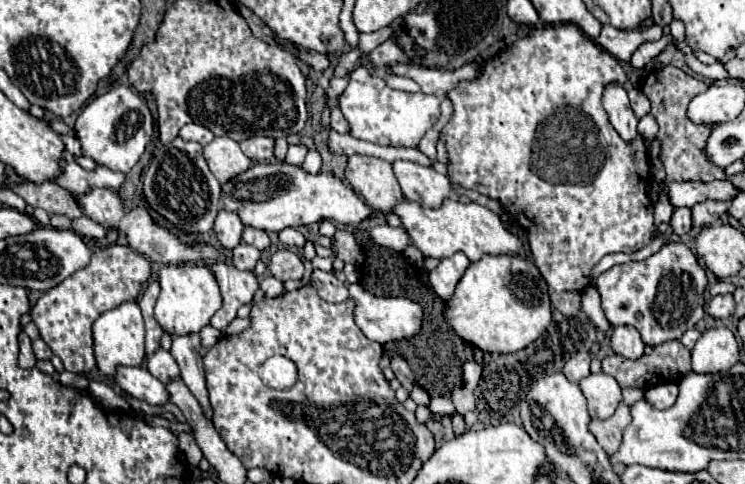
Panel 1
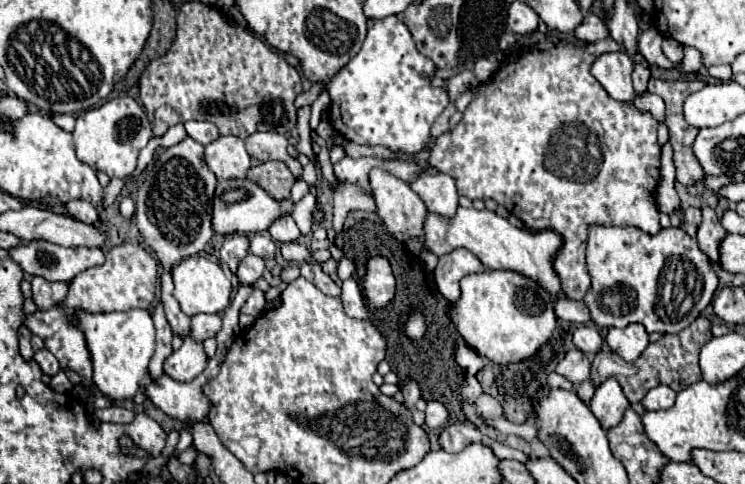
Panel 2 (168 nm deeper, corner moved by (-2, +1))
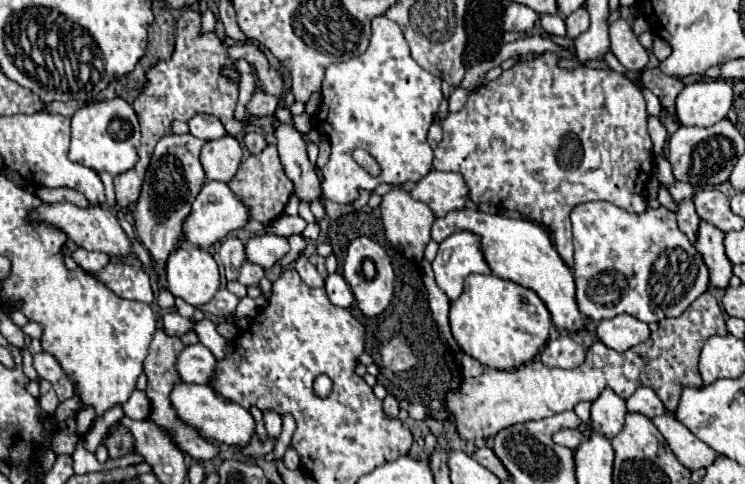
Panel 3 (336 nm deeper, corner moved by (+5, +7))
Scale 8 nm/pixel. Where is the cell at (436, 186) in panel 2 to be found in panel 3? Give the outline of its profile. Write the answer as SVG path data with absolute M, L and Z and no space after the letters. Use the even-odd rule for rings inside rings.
M431 170L411 190L411 198L425 202L437 218L453 210L463 210L467 194L469 194L469 188L461 174L437 172L437 170Z

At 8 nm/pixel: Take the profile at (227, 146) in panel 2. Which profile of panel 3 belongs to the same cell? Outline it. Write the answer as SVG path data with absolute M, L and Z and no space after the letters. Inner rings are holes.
M223 136L219 140L211 140L201 150L201 164L209 180L229 182L239 164L241 164L243 150L233 136Z

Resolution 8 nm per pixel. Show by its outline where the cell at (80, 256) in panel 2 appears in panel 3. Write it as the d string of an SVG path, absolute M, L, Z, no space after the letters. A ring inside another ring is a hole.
M77 248L77 250L73 252L73 258L75 258L75 262L77 262L83 270L87 270L87 272L91 272L91 274L101 272L101 270L109 264L109 260L111 260L109 254L89 252L89 250L83 250L83 248Z

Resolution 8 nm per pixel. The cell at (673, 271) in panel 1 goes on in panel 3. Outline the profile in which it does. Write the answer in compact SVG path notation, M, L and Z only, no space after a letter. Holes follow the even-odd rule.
M585 202L571 210L571 224L575 244L573 274L577 284L577 304L581 312L595 322L619 314L635 316L647 324L659 322L661 318L681 316L709 286L709 272L701 254L679 230L675 212L665 206L645 210L643 214L633 214L611 202Z

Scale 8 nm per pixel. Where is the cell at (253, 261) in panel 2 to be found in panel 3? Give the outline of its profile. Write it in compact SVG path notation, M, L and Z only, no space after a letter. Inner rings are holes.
M245 262L239 272L239 282L243 286L259 286L259 280L265 276L265 270L253 262Z

